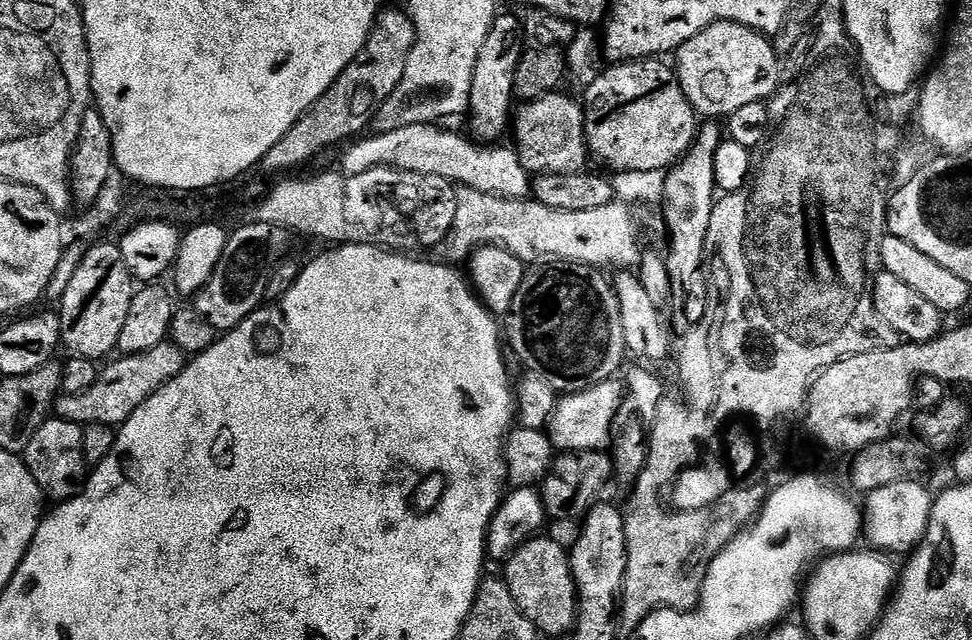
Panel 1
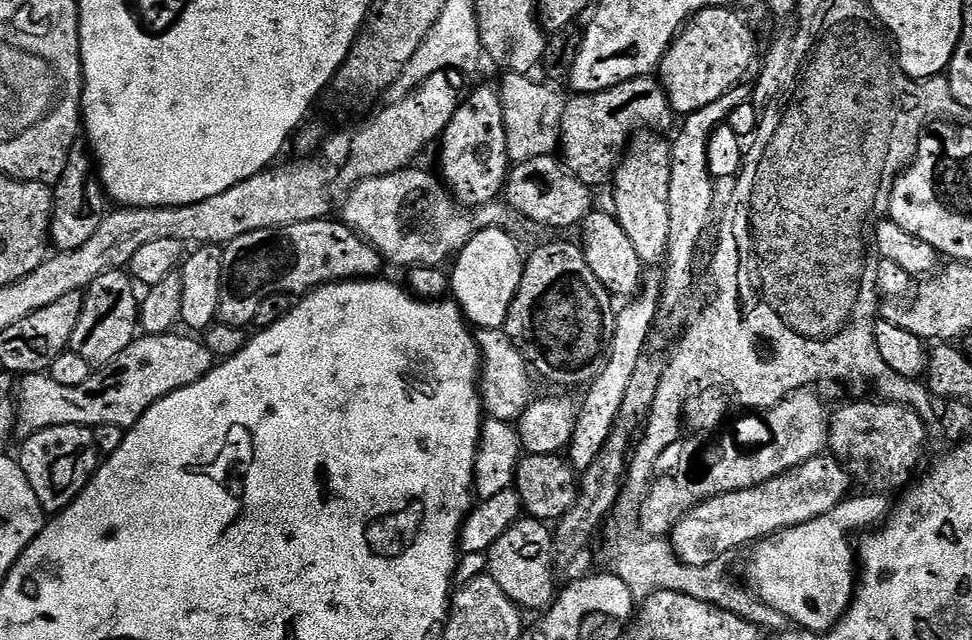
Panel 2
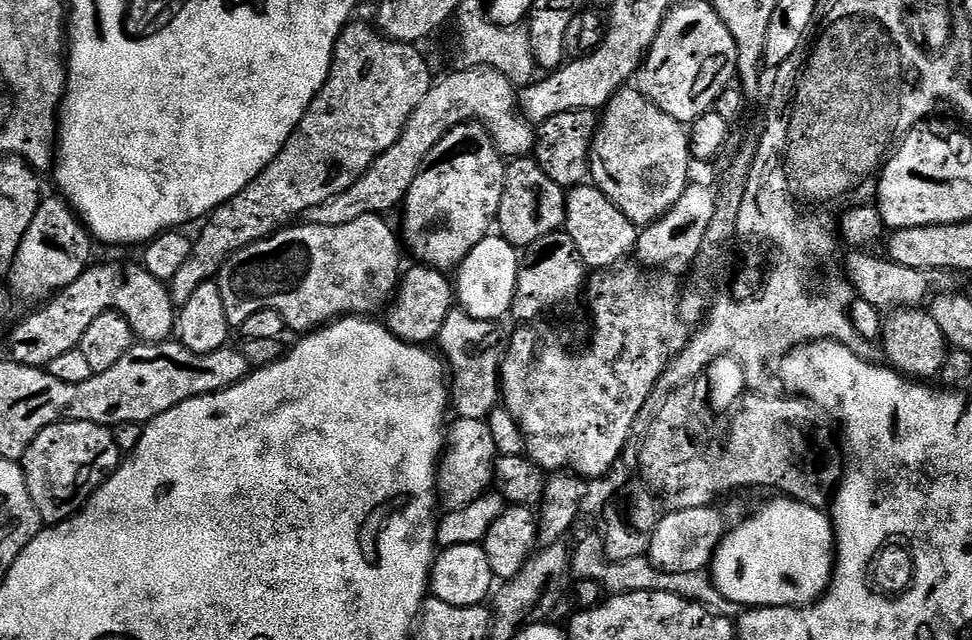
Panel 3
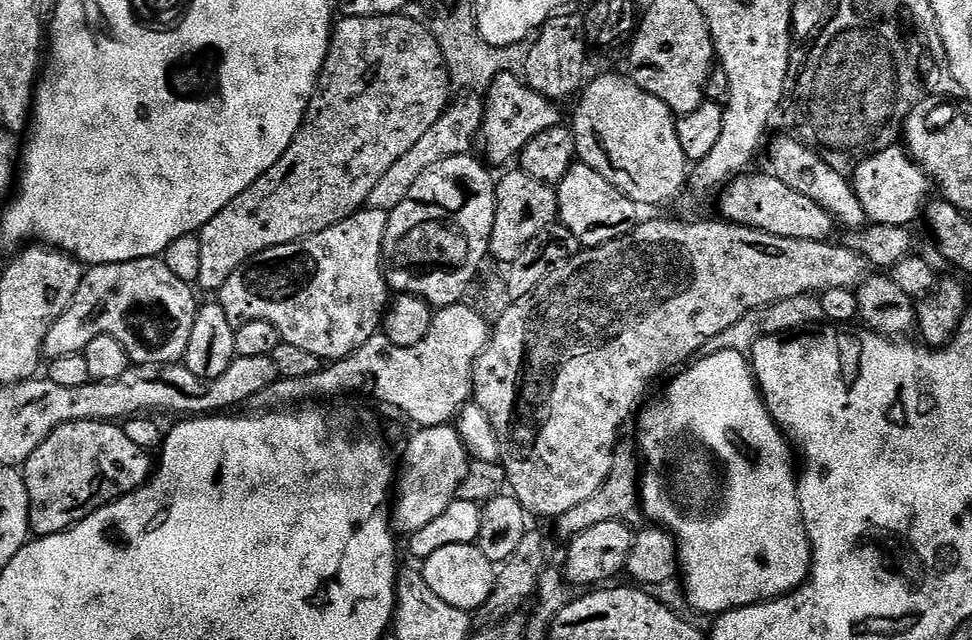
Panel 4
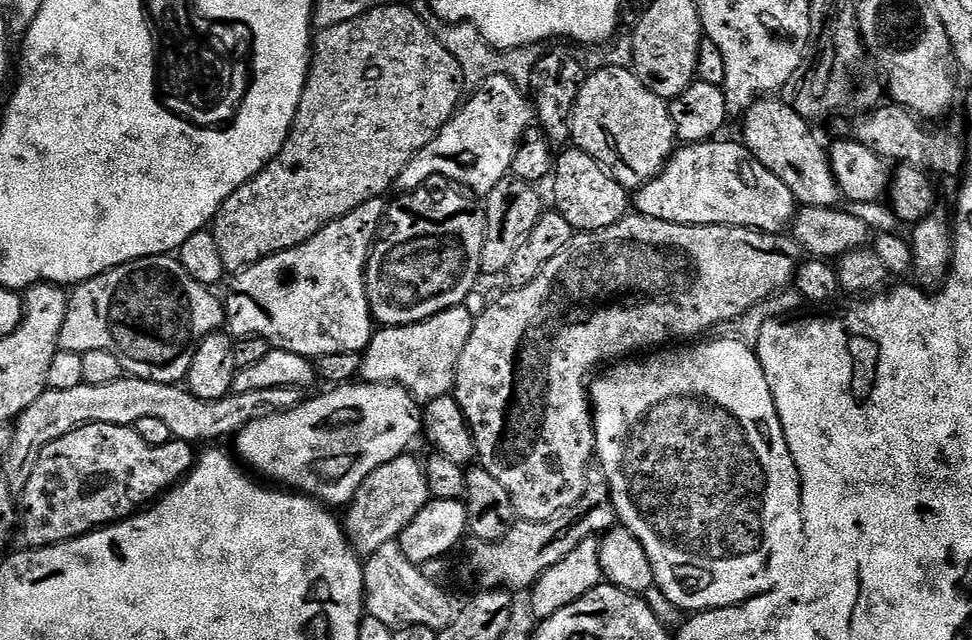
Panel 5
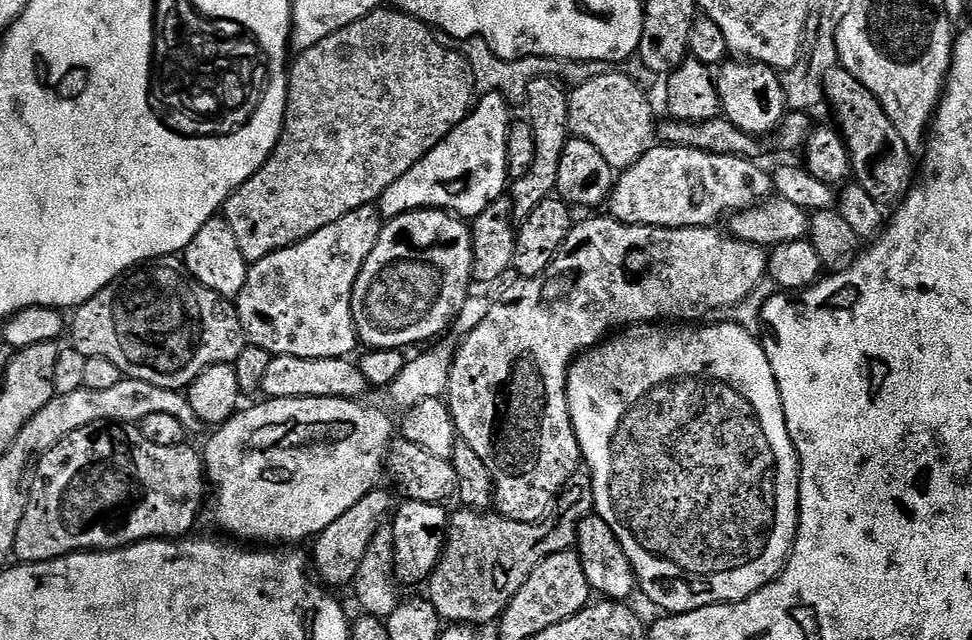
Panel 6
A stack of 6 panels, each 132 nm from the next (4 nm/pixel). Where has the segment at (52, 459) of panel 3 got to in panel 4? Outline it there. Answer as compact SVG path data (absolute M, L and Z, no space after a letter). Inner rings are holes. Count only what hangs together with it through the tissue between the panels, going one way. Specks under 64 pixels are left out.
M72 420L61 424L44 439L22 465L28 491L28 527L37 537L72 528L102 506L141 488L154 471L149 449L126 438L123 427L103 420Z

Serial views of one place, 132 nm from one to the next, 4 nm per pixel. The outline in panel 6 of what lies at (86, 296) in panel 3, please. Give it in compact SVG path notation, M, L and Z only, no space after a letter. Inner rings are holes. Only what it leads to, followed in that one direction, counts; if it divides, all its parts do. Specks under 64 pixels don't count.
M161 256L159 260L149 260L148 263L133 268L131 272L125 272L117 280L113 280L110 286L106 286L98 294L94 294L94 298L90 298L85 304L79 305L73 312L76 313L70 316L70 336L72 332L70 344L71 347L78 350L78 354L87 357L93 356L94 358L110 358L110 362L114 362L114 366L118 366L120 373L127 379L150 382L154 386L162 386L163 388L186 390L192 385L194 378L198 378L198 374L202 374L202 370L219 364L235 365L246 345L244 327L236 313L235 303L229 297L220 296L214 290L202 286L202 282L198 282L192 277L188 267L184 265L183 259L176 256Z

